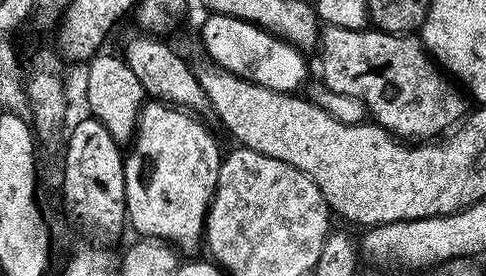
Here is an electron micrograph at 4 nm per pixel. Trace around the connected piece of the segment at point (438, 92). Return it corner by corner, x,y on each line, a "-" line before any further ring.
324,26
319,33
317,51
318,54
323,54
319,59
319,67
323,70
322,86
362,103
366,114
374,122
404,141
434,140
464,118
464,92
440,70
418,38
411,35
391,35
388,31
378,29
350,31

